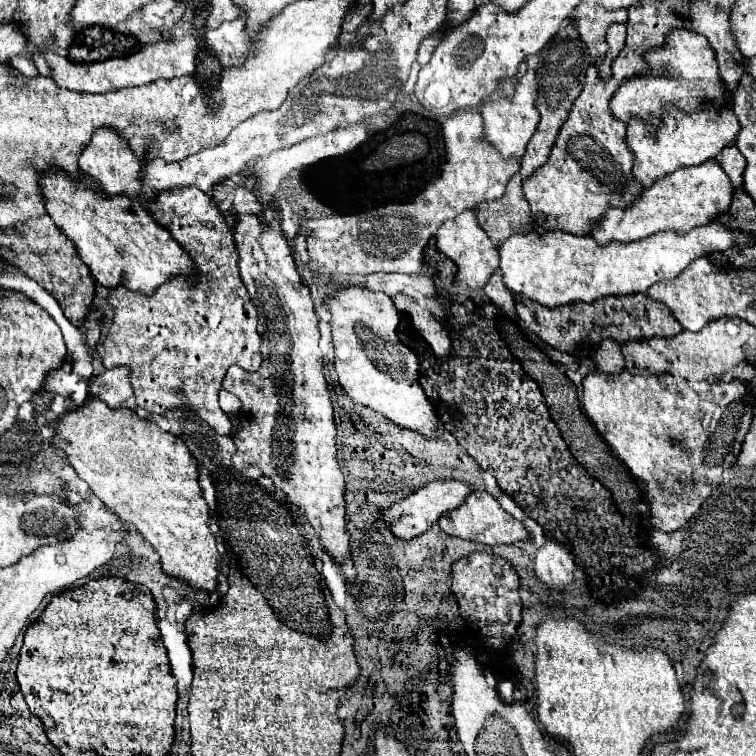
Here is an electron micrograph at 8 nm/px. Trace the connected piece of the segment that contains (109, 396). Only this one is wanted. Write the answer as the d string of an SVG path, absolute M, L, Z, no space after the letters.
M115 366L115 368L109 368L105 374L97 376L93 380L89 396L101 398L111 408L123 406L133 396L133 388L129 382L129 368Z

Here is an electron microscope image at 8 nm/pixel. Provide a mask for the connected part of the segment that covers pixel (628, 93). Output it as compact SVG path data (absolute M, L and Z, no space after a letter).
M675 28L665 36L661 48L651 48L643 54L647 70L623 80L609 100L609 108L615 120L629 124L631 118L639 118L651 124L653 130L661 126L663 108L675 106L687 114L703 112L709 108L721 108L725 96L729 100L729 88L721 80L719 64L707 38L685 28Z

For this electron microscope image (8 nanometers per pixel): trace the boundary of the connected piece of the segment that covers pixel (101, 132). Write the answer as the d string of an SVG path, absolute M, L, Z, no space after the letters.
M101 126L93 132L89 144L81 152L79 170L85 174L85 180L93 182L95 188L103 190L109 196L113 196L113 194L127 194L129 196L131 194L131 198L135 198L139 194L147 194L139 184L139 172L141 172L139 158L129 148L131 148L129 142L121 134L117 134L117 130L113 130L111 126Z

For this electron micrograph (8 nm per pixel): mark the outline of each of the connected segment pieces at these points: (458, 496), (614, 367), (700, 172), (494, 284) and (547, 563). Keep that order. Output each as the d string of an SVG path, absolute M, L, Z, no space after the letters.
M435 480L435 482L419 488L417 492L413 492L409 498L405 498L405 500L393 504L391 508L387 508L383 512L383 518L385 518L387 526L393 530L393 534L397 538L405 538L405 540L415 538L415 536L431 530L431 526L447 510L453 510L455 506L461 506L471 492L473 492L473 486L469 482L463 482L463 480Z
M605 338L599 342L599 348L597 348L597 370L601 372L621 372L625 368L623 364L623 356L621 356L621 344L611 340L611 338Z
M713 158L701 166L681 168L675 170L669 178L657 180L651 188L643 190L641 198L635 202L633 208L609 210L609 214L601 220L601 224L595 230L591 230L591 236L599 244L605 244L609 240L623 240L623 242L641 240L655 232L665 232L665 230L685 234L697 226L717 222L721 214L729 212L733 196L735 196L735 188L729 176L721 168L721 164L715 162Z
M493 274L493 276L489 278L489 282L485 284L483 290L485 290L487 298L489 298L493 304L497 304L497 306L501 308L501 312L503 312L507 318L517 320L517 316L515 316L515 302L513 302L513 296L511 296L511 292L505 288L501 274Z
M549 540L537 550L533 568L537 578L545 582L549 588L563 588L573 580L575 560L571 550L567 550L567 546Z

